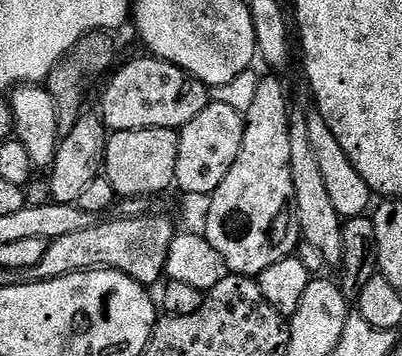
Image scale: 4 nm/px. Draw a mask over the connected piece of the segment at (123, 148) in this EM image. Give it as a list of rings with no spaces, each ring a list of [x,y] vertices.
[[[142,128],[141,130],[114,130],[109,133],[105,146],[102,169],[117,199],[148,200],[151,194],[164,194],[176,186],[178,168],[179,133],[166,128]]]

